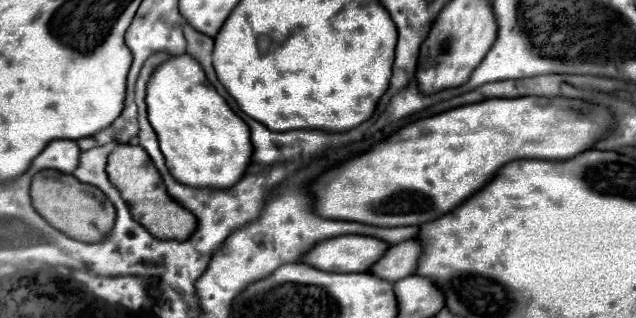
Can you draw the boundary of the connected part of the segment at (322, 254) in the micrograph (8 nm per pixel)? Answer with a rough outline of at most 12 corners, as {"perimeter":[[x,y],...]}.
{"perimeter":[[342,235],[302,259],[332,273],[360,273],[388,249],[384,241]]}

